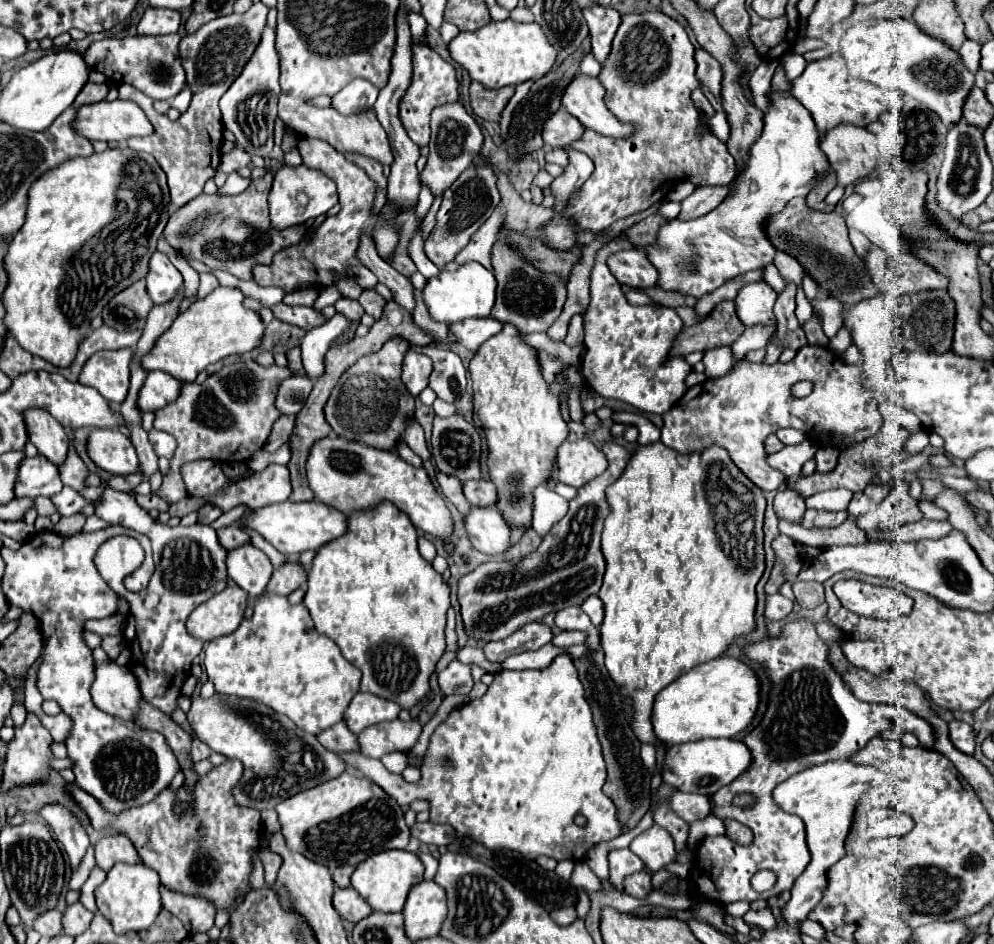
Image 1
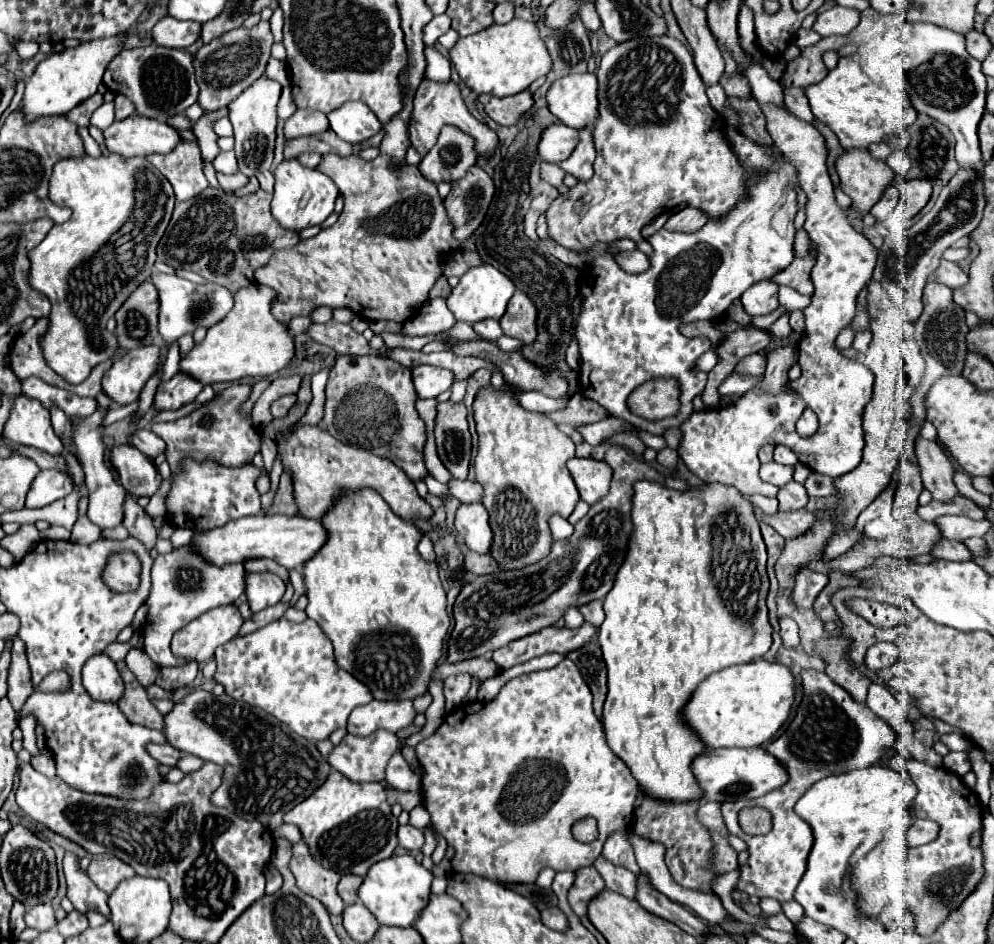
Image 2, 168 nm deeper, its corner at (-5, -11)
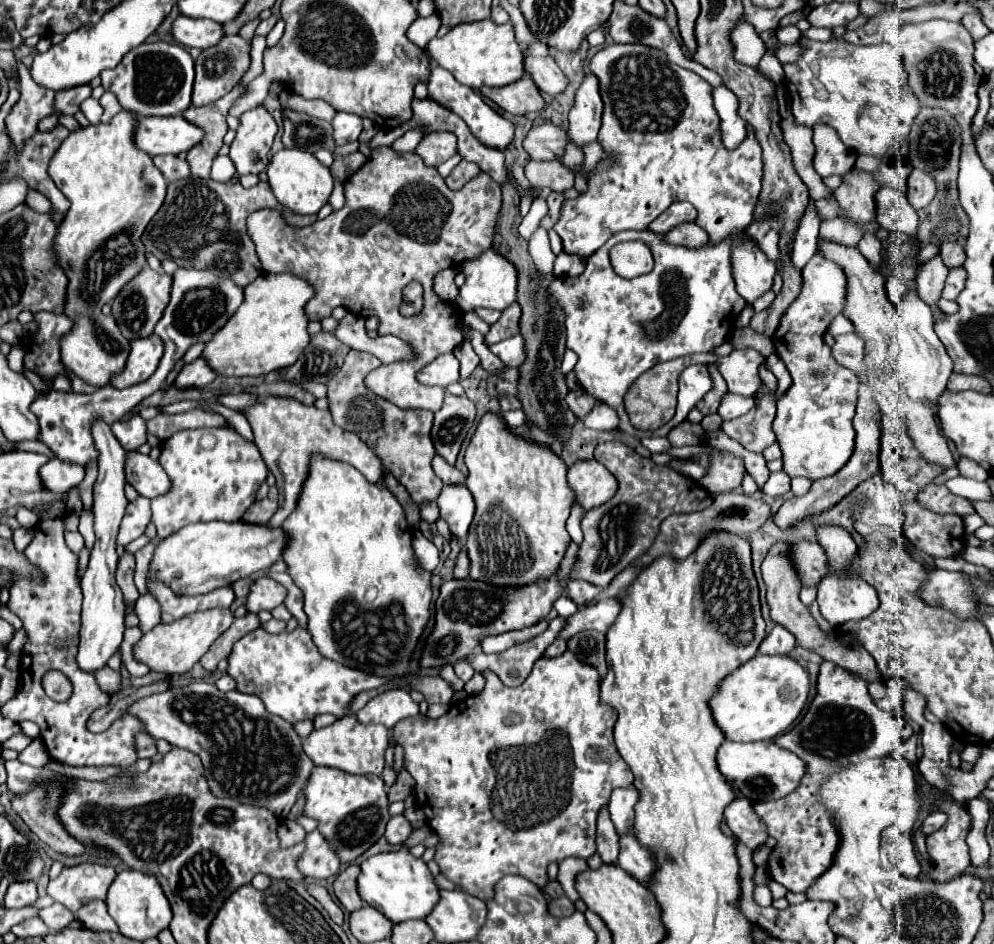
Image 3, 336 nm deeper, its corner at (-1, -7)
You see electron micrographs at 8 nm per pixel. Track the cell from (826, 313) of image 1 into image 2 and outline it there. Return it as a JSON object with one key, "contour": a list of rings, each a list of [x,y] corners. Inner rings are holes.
{"contour":[[[780,286],[778,292],[779,303],[788,311],[803,310],[811,303],[811,297],[802,295],[789,286]]]}

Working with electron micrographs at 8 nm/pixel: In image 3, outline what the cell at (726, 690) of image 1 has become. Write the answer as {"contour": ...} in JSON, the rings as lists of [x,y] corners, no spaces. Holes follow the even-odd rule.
{"contour":[[[757,654],[745,662],[737,672],[725,678],[717,696],[711,700],[717,726],[725,730],[725,738],[735,742],[769,740],[785,734],[799,718],[809,698],[809,672],[789,656],[765,656]]]}

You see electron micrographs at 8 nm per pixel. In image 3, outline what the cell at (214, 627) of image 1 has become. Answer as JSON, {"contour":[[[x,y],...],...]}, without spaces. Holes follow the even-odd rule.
{"contour":[[[229,608],[223,610],[207,610],[195,612],[193,616],[185,616],[173,624],[159,624],[151,632],[143,634],[143,638],[133,646],[133,656],[137,662],[149,666],[153,672],[161,674],[183,674],[193,668],[201,660],[201,656],[209,650],[209,646],[233,624],[233,614]]]}

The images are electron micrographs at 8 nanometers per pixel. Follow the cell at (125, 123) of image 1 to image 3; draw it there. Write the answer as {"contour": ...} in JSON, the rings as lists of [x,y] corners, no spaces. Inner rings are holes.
{"contour":[[[183,116],[141,118],[135,132],[135,144],[149,156],[177,156],[197,146],[203,140],[203,136],[205,130],[187,122]]]}

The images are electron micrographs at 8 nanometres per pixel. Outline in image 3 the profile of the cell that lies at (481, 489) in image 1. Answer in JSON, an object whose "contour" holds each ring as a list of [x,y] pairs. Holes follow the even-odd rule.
{"contour":[[[441,456],[433,458],[433,470],[443,480],[443,484],[461,484],[461,482],[465,482],[465,476]]]}

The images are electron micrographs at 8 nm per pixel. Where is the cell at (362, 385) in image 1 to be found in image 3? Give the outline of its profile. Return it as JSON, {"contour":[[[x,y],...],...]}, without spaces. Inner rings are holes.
{"contour":[[[351,350],[341,372],[333,376],[333,380],[329,380],[329,410],[333,414],[333,422],[347,432],[355,432],[377,454],[385,470],[389,470],[407,488],[413,502],[417,506],[423,506],[425,502],[433,502],[437,498],[437,492],[441,492],[443,488],[443,482],[431,468],[431,460],[435,456],[435,448],[429,436],[433,412],[423,409],[401,410],[395,404],[373,396],[373,392],[365,388],[363,378],[379,366],[381,360],[377,360],[373,354]]]}

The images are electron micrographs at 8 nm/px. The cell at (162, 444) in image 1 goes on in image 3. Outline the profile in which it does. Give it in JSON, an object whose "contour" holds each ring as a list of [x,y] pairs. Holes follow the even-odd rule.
{"contour":[[[133,414],[129,420],[119,420],[113,424],[113,434],[121,442],[127,452],[137,450],[141,444],[147,442],[147,428],[145,420],[139,414]]]}

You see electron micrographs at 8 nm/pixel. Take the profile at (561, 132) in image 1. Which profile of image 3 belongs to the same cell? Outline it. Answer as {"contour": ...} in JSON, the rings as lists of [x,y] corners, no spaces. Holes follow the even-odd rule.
{"contour":[[[553,124],[533,126],[523,140],[531,160],[555,160],[565,154],[565,130]]]}

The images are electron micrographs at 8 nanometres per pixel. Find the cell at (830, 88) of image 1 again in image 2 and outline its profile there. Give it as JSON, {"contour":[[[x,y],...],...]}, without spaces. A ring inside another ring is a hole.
{"contour":[[[855,56],[839,58],[839,66],[829,70],[829,74],[821,82],[807,86],[805,94],[809,98],[809,106],[811,106],[811,112],[815,114],[815,118],[821,120],[823,124],[827,124],[837,134],[843,148],[867,148],[873,142],[885,140],[885,136],[889,136],[889,134],[897,134],[903,140],[903,148],[907,148],[907,144],[909,144],[909,126],[917,118],[917,112],[915,112],[913,104],[909,102],[905,92],[889,92],[889,90],[883,90],[877,84],[873,84],[861,72]]]}

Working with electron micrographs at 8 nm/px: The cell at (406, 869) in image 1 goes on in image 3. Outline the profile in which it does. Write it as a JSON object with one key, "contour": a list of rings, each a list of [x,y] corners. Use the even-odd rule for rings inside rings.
{"contour":[[[407,848],[367,858],[361,864],[361,876],[357,878],[357,886],[361,898],[369,906],[389,916],[395,924],[425,918],[439,902],[439,886],[435,884],[435,876],[429,872],[427,864],[421,858],[415,858]]]}

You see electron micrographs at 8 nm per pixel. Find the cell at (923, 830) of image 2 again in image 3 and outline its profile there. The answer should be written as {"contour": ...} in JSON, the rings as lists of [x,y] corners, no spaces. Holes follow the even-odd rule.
{"contour":[[[931,812],[931,814],[923,820],[923,832],[925,832],[925,834],[933,834],[933,832],[939,830],[945,822],[947,822],[945,812]]]}

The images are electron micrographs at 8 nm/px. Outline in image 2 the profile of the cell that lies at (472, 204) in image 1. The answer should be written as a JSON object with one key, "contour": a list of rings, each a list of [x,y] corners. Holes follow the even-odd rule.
{"contour":[[[473,166],[465,178],[451,184],[451,192],[445,198],[445,208],[449,220],[453,222],[453,238],[459,242],[467,242],[473,238],[475,230],[481,226],[489,204],[495,194],[495,184],[491,176]]]}

